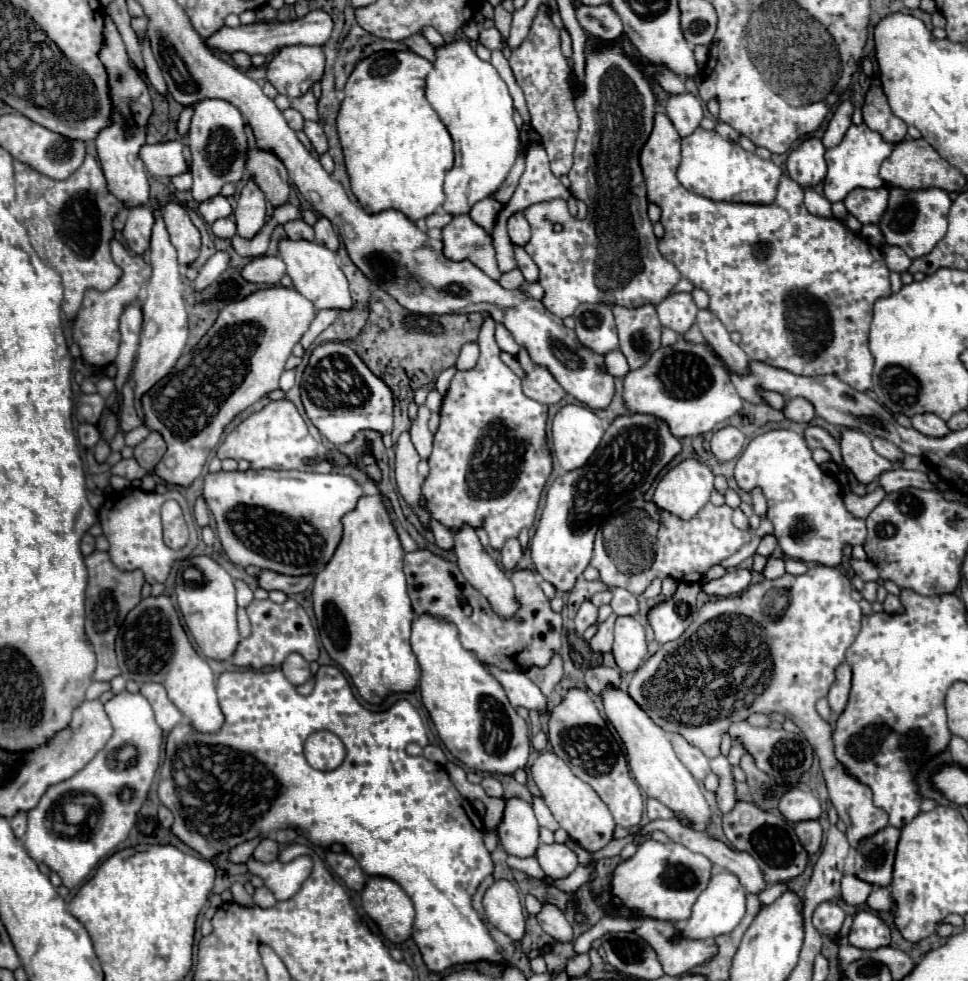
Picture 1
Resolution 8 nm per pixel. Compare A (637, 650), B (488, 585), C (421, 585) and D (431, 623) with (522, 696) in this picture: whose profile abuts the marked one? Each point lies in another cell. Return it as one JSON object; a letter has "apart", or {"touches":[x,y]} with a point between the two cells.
{"A":"apart","B":"apart","C":{"touches":[501,668]},"D":{"touches":[500,684]}}

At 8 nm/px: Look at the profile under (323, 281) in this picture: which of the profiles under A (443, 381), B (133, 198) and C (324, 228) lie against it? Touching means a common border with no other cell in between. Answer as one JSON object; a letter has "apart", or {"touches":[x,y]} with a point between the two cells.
{"A":"apart","B":"apart","C":{"touches":[325,246]}}

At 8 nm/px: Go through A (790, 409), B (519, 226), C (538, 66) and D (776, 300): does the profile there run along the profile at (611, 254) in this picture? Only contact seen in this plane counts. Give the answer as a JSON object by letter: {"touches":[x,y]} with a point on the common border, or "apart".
{"A":"apart","B":{"touches":[530,228]},"C":{"touches":[578,128]},"D":{"touches":[639,158]}}

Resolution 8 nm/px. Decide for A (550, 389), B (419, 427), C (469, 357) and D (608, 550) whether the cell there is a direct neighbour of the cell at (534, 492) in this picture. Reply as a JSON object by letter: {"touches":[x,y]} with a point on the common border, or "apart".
{"A":{"touches":[530,397]},"B":{"touches":[432,446]},"C":{"touches":[476,361]},"D":"apart"}

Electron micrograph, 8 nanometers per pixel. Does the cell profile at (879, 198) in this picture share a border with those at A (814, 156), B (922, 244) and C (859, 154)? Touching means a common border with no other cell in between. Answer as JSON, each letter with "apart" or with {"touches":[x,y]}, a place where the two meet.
{"A":"apart","B":{"touches":[886,206]},"C":{"touches":[862,187]}}

